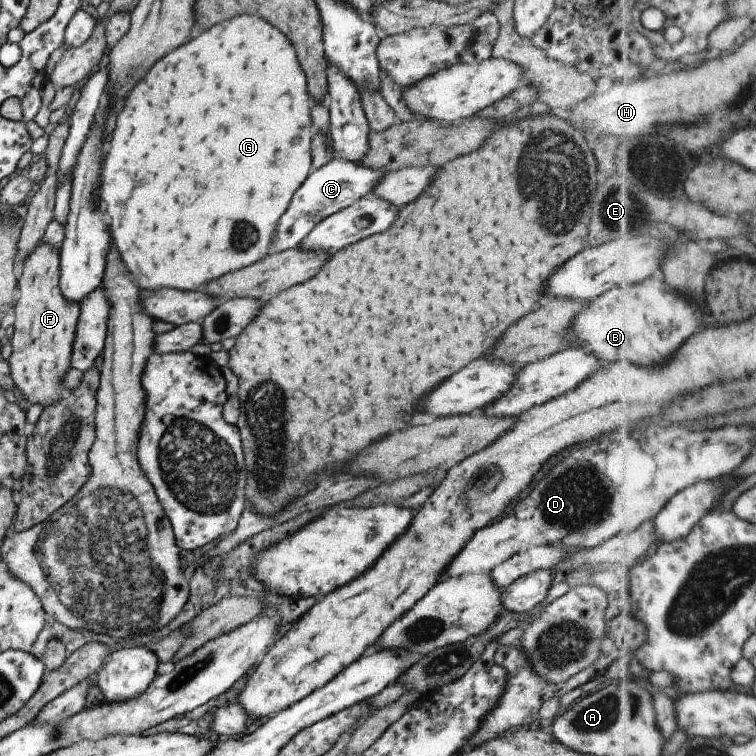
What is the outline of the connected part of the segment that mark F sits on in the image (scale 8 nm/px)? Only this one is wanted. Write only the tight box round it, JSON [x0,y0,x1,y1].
[8,240,81,408]

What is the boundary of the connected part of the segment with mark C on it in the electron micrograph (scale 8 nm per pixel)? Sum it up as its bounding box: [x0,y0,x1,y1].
[270,157,384,253]

